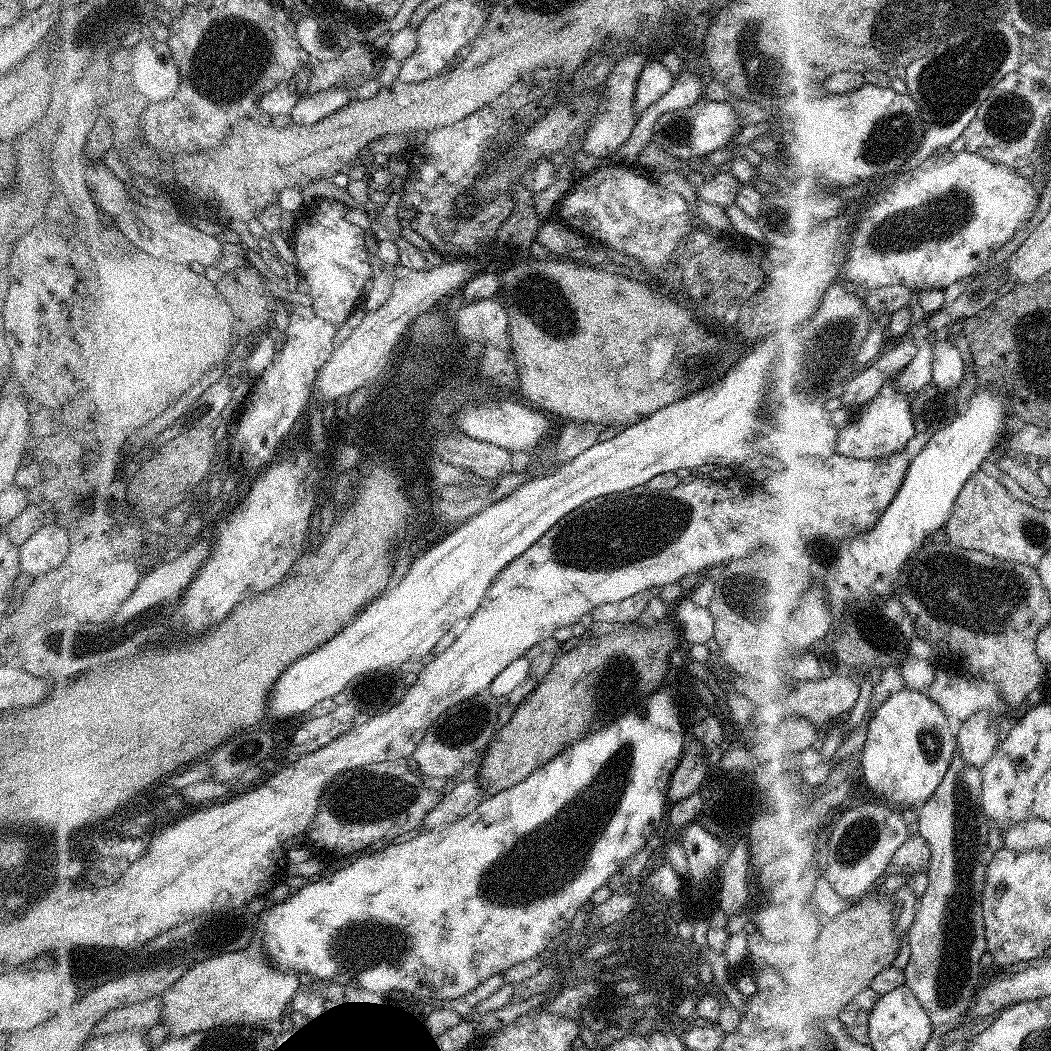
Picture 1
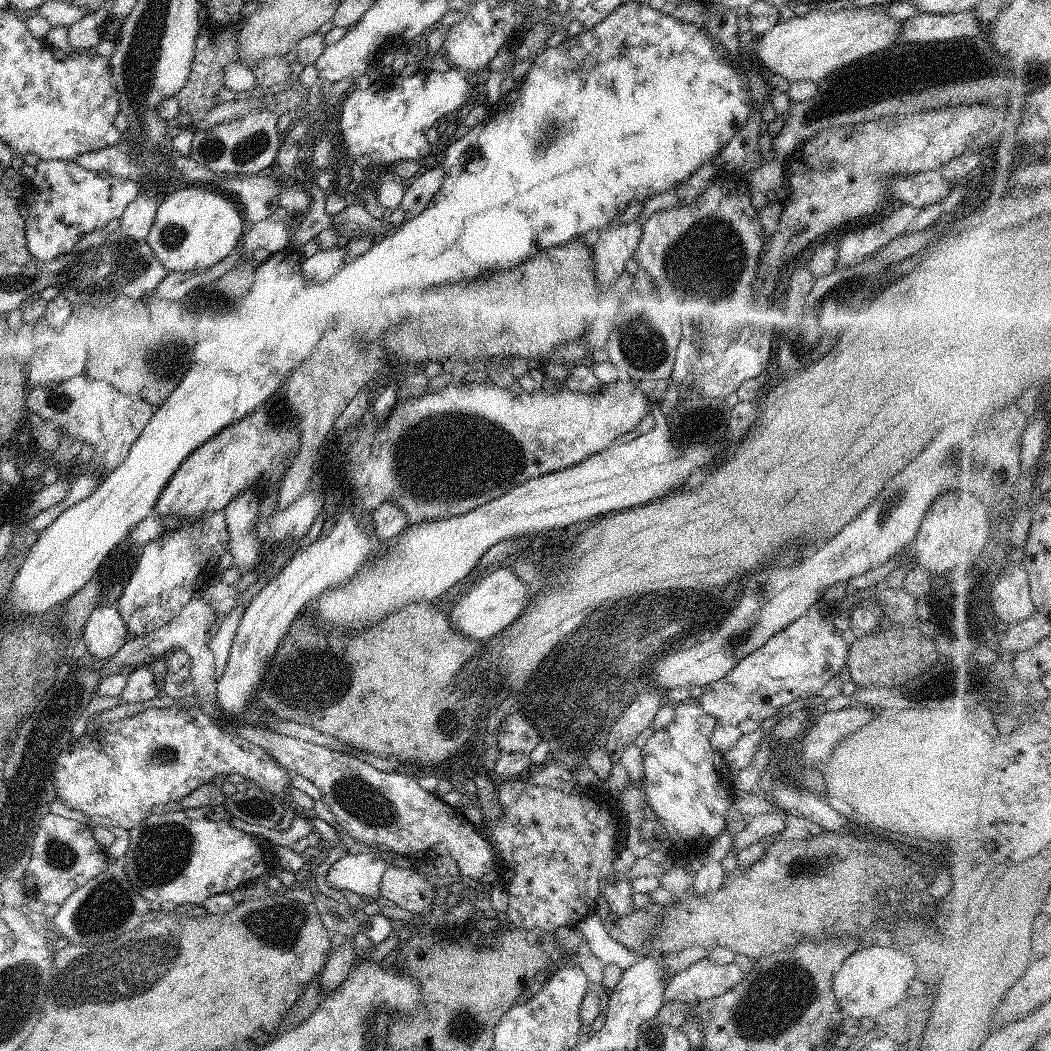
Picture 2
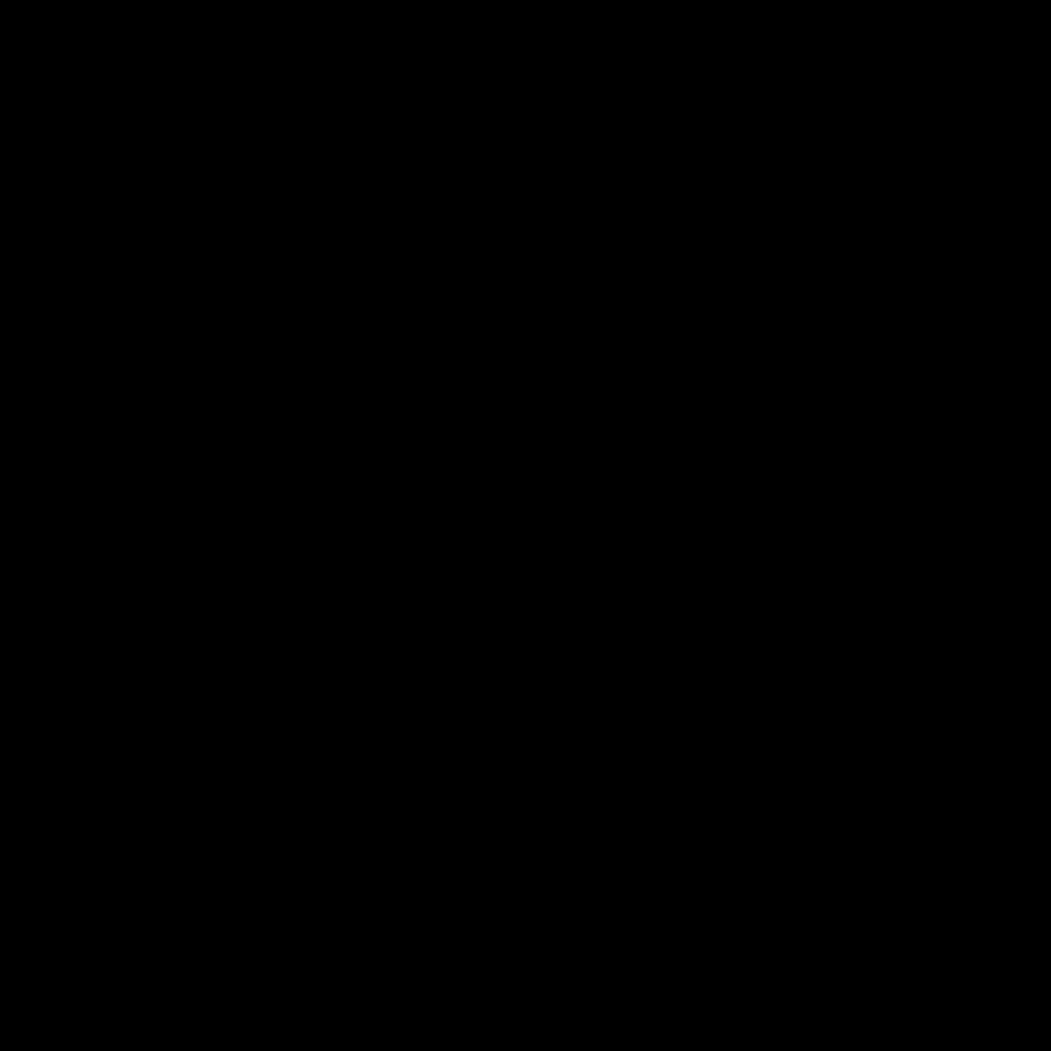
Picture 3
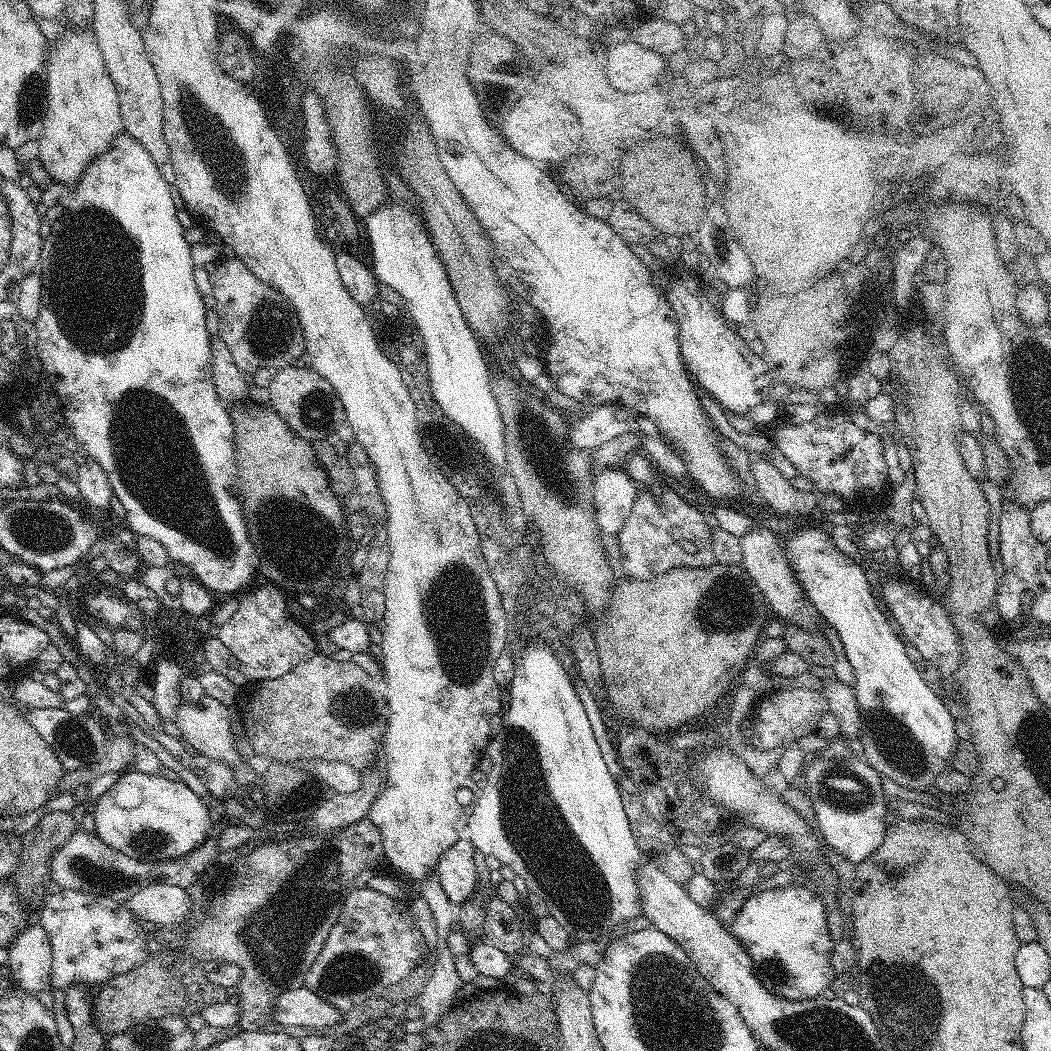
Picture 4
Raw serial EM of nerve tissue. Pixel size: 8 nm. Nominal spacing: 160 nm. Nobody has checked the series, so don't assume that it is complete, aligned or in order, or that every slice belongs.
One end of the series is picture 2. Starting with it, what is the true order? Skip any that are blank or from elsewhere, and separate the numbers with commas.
2, 1, 4

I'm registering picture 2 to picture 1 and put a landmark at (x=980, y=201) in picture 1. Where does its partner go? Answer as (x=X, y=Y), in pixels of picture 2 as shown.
(x=72, y=786)

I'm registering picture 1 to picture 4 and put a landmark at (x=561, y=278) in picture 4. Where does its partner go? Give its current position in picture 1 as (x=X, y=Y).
(x=268, y=552)

